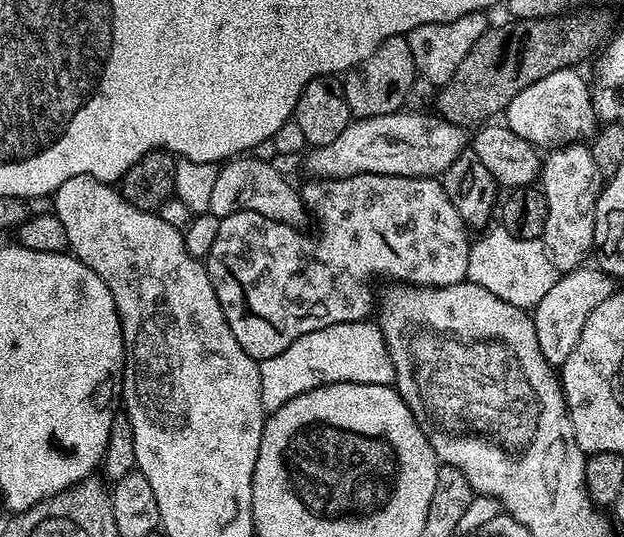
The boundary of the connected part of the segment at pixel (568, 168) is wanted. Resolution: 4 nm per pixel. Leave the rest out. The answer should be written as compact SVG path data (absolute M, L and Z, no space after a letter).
M574 142L564 146L557 146L544 157L543 167L539 177L539 187L547 198L547 225L544 227L542 240L551 258L552 264L559 272L567 273L580 267L593 249L594 214L597 200L601 197L603 177L599 166L595 166L595 158L588 146L581 142Z

